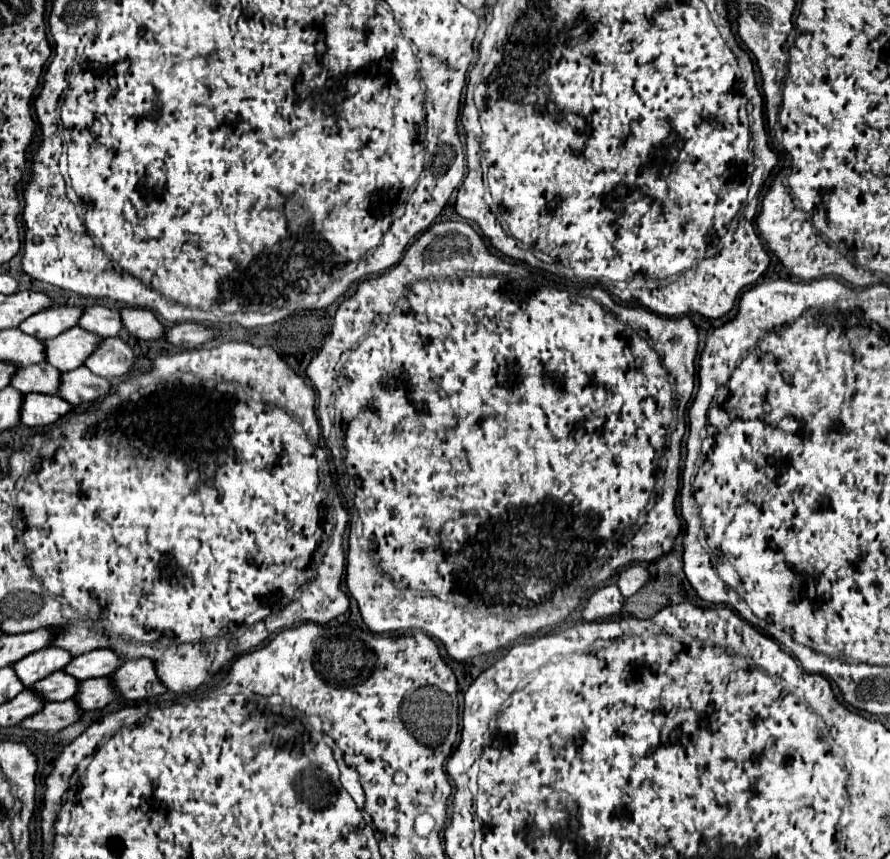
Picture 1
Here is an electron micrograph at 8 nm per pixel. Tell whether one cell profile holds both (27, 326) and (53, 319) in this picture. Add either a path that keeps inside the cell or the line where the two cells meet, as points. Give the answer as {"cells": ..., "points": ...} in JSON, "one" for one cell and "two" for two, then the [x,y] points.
{"cells":"one","points":[[40,322]]}

